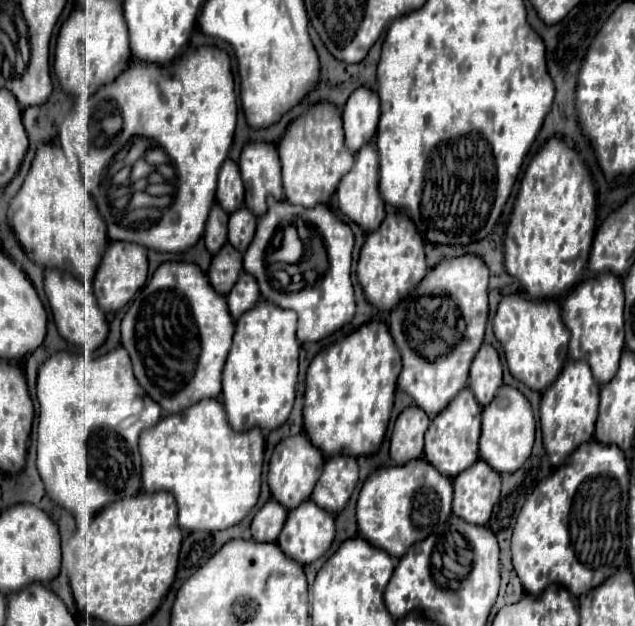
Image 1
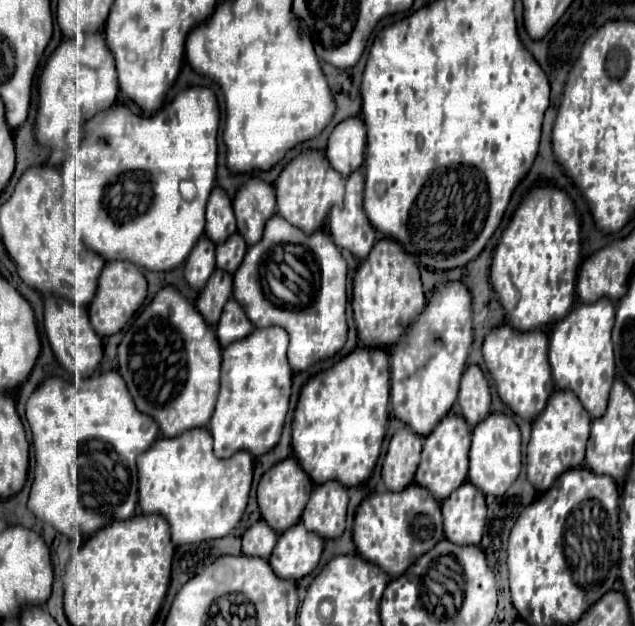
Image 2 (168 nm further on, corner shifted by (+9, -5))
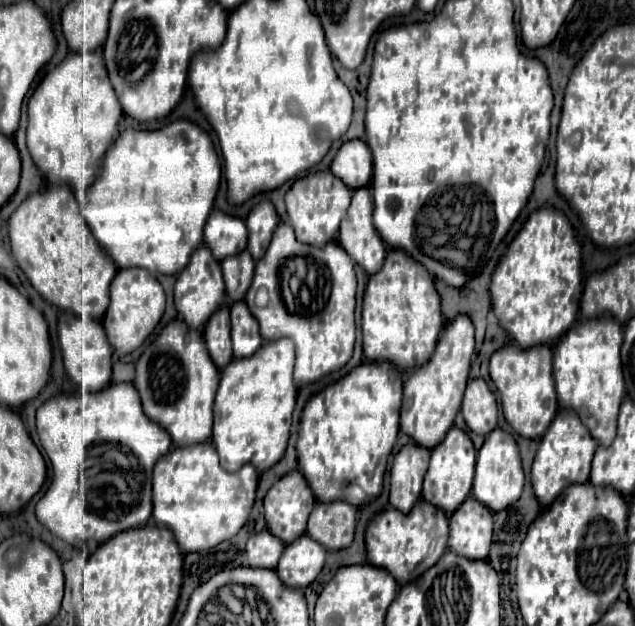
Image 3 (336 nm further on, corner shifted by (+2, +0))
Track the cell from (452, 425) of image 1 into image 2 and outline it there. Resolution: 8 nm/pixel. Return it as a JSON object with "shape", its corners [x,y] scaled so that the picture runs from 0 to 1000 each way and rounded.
{"shape":[[[706,661],[677,696],[668,700],[665,738],[655,754],[655,773],[671,780],[690,802],[702,799],[721,776],[737,764],[737,719],[740,719],[740,684],[728,665]]]}

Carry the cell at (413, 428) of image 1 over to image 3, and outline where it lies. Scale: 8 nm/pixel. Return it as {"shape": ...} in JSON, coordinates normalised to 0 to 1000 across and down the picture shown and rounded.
{"shape":[[[641,708],[619,733],[613,804],[641,819],[663,797],[663,772],[676,740],[676,717]]]}

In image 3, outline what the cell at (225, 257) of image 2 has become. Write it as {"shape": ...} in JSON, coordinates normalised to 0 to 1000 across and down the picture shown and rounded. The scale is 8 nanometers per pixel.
{"shape":[[[380,401],[376,407],[364,407],[364,411],[351,414],[348,430],[351,430],[351,446],[357,455],[361,478],[367,484],[380,481],[395,455],[395,442],[398,442],[398,430],[402,430],[402,417],[398,417],[395,404]]]}

